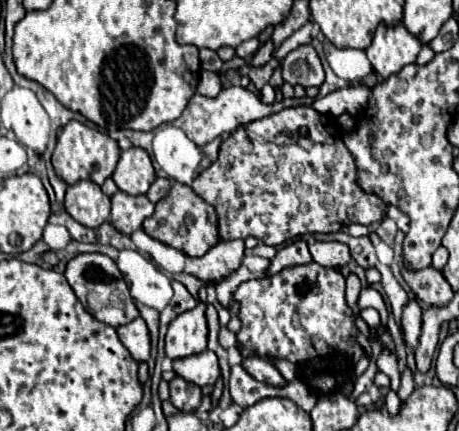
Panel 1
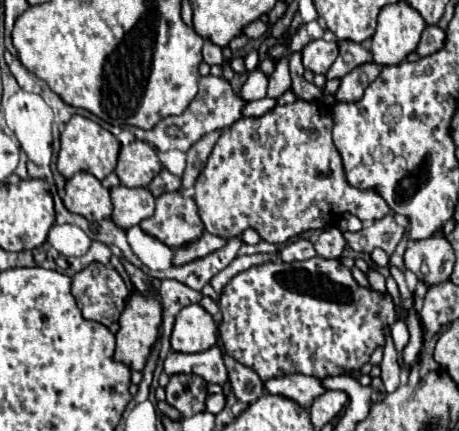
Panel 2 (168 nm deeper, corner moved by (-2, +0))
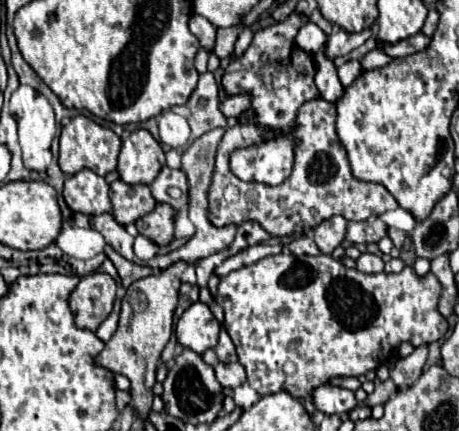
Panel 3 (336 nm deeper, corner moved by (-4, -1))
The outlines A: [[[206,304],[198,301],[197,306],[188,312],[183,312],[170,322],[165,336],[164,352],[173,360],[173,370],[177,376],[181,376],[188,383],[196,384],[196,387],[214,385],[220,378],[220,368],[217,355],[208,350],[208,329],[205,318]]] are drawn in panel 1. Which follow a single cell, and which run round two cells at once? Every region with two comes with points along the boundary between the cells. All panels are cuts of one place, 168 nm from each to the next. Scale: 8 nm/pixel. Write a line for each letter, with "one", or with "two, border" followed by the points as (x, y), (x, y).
A: two, border (207, 350), (204, 349), (192, 355), (178, 357), (174, 361)

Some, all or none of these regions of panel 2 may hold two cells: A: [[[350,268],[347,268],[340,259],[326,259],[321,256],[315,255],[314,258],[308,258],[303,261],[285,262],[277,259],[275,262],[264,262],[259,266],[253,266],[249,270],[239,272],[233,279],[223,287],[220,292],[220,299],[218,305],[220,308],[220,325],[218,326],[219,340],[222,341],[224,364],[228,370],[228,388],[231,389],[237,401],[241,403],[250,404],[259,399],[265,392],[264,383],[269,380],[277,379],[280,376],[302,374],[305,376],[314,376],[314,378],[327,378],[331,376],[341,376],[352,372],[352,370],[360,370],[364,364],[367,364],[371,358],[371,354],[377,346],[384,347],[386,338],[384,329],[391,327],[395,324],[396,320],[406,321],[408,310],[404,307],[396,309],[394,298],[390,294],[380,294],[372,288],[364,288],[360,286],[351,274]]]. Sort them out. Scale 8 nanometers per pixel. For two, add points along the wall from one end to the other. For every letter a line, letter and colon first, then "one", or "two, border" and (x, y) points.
A: two, border (223, 353), (225, 352), (233, 356), (246, 367), (252, 369), (263, 383)

